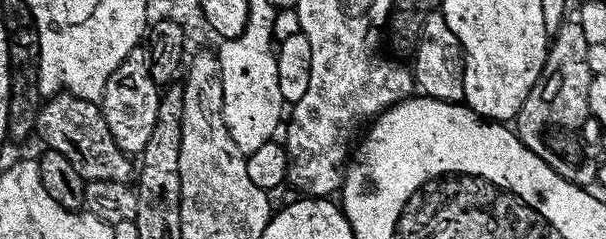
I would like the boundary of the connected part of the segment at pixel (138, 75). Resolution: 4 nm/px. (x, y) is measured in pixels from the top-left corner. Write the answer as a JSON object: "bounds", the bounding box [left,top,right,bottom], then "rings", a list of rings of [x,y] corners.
{"bounds":[100,47,160,155],"rings":[[[142,47],[133,49],[124,63],[112,71],[100,102],[104,123],[108,123],[108,131],[112,131],[112,139],[116,139],[116,147],[120,147],[120,151],[128,155],[140,155],[144,147],[148,147],[148,139],[152,139],[152,127],[156,127],[159,96],[160,86],[150,74],[147,50]]]}

